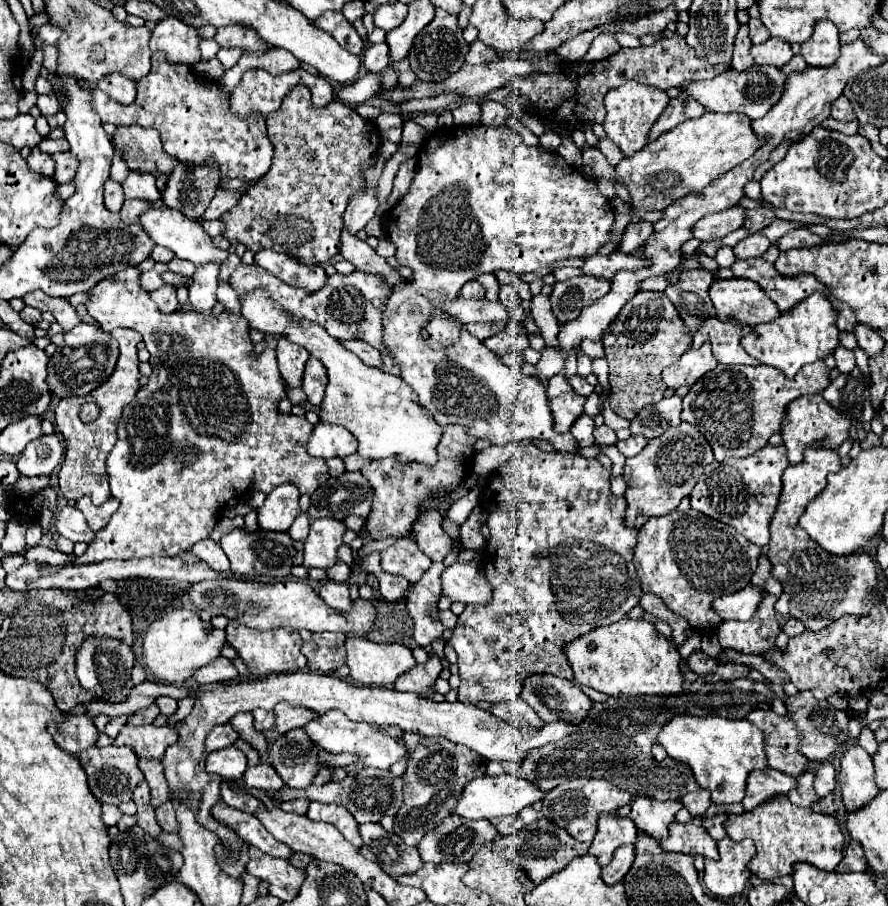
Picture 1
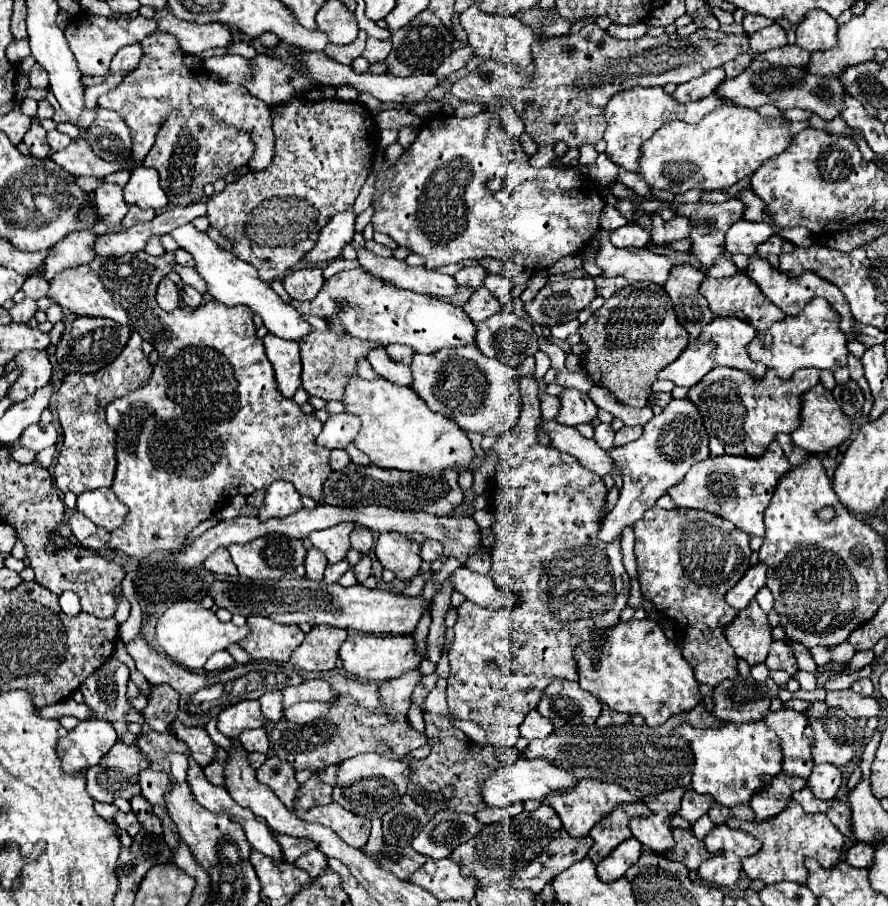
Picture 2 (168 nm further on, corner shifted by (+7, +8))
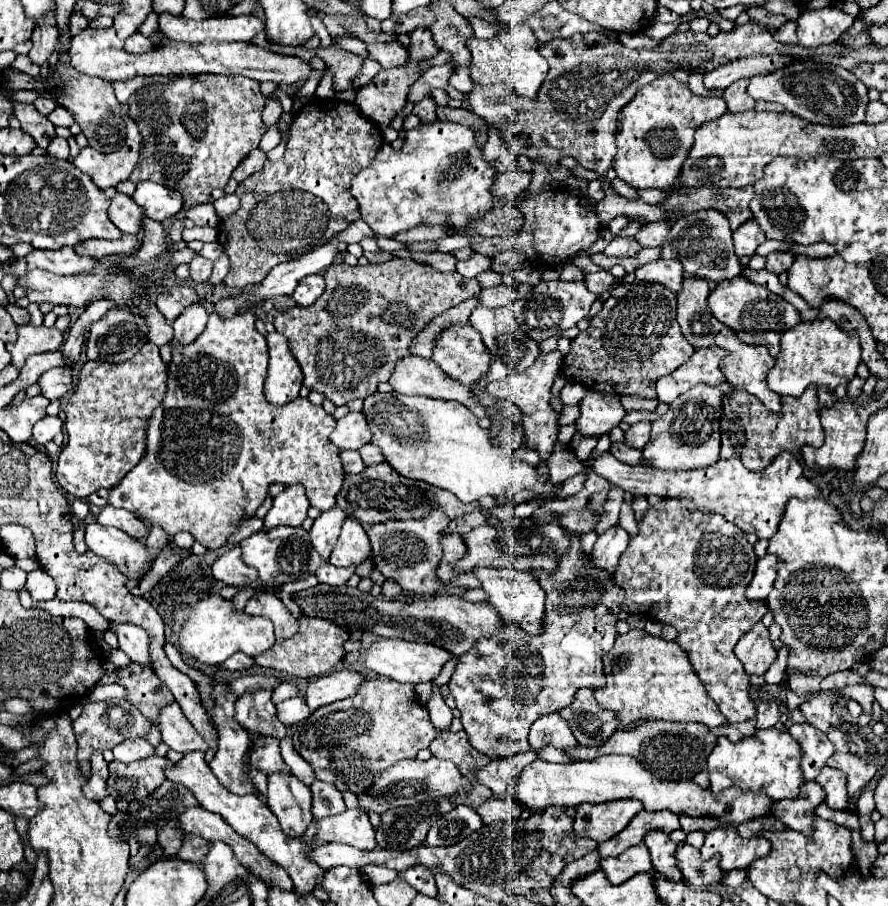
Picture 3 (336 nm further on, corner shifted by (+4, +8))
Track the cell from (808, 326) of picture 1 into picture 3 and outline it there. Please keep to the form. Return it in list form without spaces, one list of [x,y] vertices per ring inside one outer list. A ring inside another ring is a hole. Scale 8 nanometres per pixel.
[[[816,319],[814,323],[798,323],[796,327],[788,329],[782,335],[782,353],[776,357],[774,369],[768,373],[768,387],[770,387],[770,391],[774,391],[774,393],[778,393],[782,397],[784,395],[800,397],[810,385],[828,387],[832,391],[838,385],[850,383],[852,377],[856,375],[856,367],[858,365],[860,365],[860,345],[858,345],[858,339],[850,337],[834,321],[830,321],[830,319]]]

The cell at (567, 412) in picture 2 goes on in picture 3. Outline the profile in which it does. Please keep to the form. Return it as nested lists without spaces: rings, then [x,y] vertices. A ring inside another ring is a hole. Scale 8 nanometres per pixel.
[[[590,391],[580,403],[580,417],[576,427],[578,433],[600,439],[602,435],[610,435],[610,431],[620,425],[624,415],[626,411],[620,405],[620,395]]]

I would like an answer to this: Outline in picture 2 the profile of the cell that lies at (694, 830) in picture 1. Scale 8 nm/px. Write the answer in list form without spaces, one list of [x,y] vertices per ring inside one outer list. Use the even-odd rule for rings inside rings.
[[[675,827],[673,829],[673,837],[675,837],[675,849],[673,851],[665,851],[665,857],[673,859],[673,861],[681,861],[691,871],[699,869],[699,865],[705,859],[709,859],[709,851],[705,849],[703,841],[699,841],[693,835],[691,827],[687,827],[687,829]]]

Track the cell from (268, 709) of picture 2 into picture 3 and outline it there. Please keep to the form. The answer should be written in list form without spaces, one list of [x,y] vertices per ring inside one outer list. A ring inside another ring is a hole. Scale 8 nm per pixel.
[[[284,681],[284,683],[280,683],[280,685],[274,689],[272,699],[274,699],[274,703],[280,703],[280,701],[290,699],[290,697],[296,697],[296,695],[298,695],[298,687],[296,687],[294,683]]]

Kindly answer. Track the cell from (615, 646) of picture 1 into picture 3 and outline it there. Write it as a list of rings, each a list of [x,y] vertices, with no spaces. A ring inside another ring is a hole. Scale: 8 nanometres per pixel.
[[[632,629],[616,639],[608,661],[604,663],[604,675],[606,685],[598,689],[596,697],[604,709],[620,713],[622,725],[628,725],[634,719],[696,721],[708,727],[728,723],[692,671],[688,655],[680,651],[674,641],[664,641],[646,631]]]

